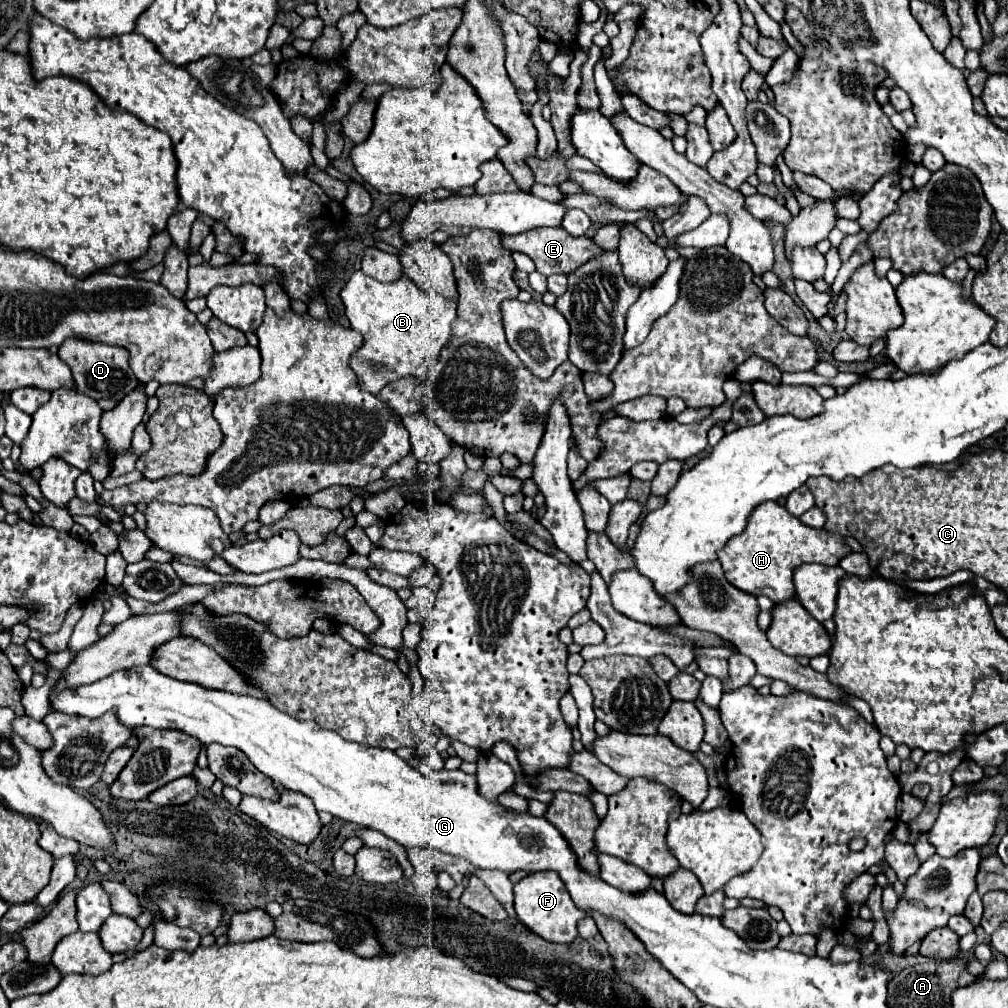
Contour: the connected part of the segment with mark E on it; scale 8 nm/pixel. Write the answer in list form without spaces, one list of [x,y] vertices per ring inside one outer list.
[[[538,228],[538,232],[524,232],[522,236],[502,236],[502,242],[510,250],[524,252],[536,264],[536,270],[544,276],[552,274],[570,274],[592,258],[602,256],[602,248],[594,244],[592,238],[574,238],[564,228]]]

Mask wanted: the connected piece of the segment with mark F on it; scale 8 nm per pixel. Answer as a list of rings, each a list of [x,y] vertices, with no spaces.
[[[532,872],[526,878],[522,878],[518,884],[514,884],[514,908],[520,918],[520,922],[550,942],[568,944],[578,936],[576,924],[586,916],[582,908],[576,908],[576,904],[570,898],[570,892],[562,884],[562,878],[556,872]]]

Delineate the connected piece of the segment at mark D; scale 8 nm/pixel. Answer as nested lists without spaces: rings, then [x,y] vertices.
[[[66,338],[58,350],[58,356],[70,366],[78,392],[82,392],[94,400],[110,398],[110,400],[118,402],[138,386],[138,380],[136,380],[132,368],[128,366],[126,348],[108,346],[102,342],[88,342],[88,340],[80,340],[80,338]]]

